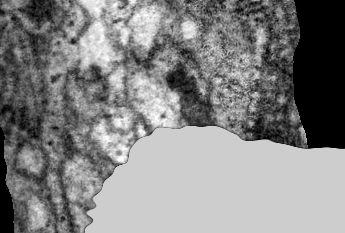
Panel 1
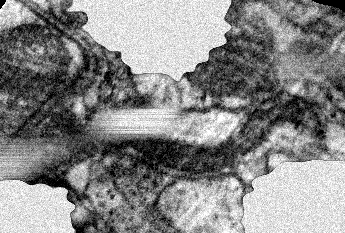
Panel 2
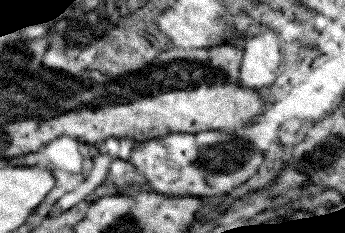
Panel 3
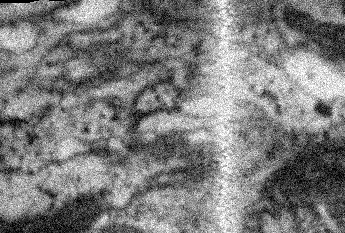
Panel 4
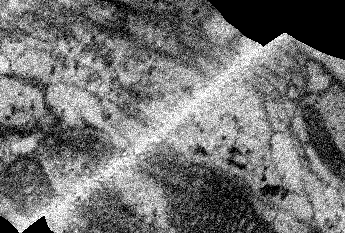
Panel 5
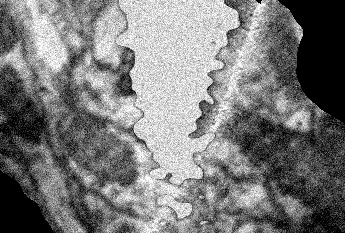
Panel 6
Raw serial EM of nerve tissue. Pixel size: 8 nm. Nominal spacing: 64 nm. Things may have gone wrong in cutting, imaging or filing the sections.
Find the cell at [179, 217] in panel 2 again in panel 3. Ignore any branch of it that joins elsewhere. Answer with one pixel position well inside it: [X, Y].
[197, 18]

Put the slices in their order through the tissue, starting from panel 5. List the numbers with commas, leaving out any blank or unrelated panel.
5, 4, 1, 3, 6, 2

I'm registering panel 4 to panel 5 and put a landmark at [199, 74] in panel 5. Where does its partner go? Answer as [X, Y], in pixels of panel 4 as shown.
[190, 51]

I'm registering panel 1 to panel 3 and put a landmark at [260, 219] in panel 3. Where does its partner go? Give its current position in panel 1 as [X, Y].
[22, 96]

